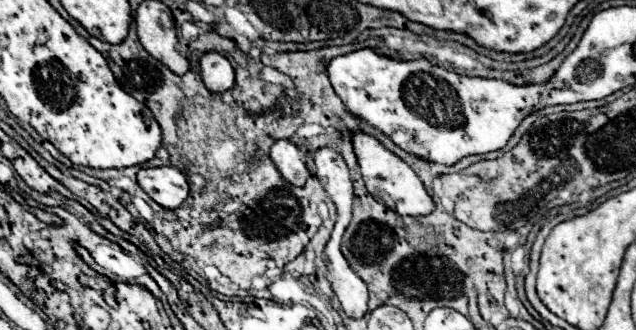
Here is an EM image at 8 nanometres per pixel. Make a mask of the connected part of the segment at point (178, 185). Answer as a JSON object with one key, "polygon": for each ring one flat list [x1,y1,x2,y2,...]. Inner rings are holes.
{"polygon":[[174,167,140,169,138,185,148,193,148,197,166,209,178,209,188,197,186,177]]}

